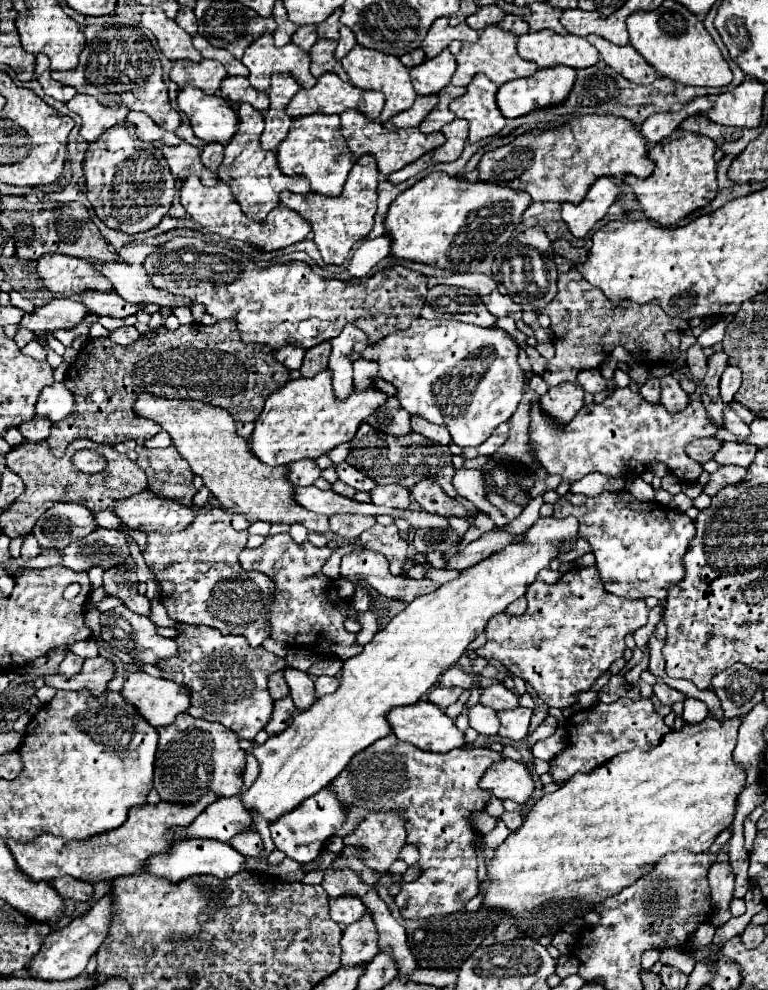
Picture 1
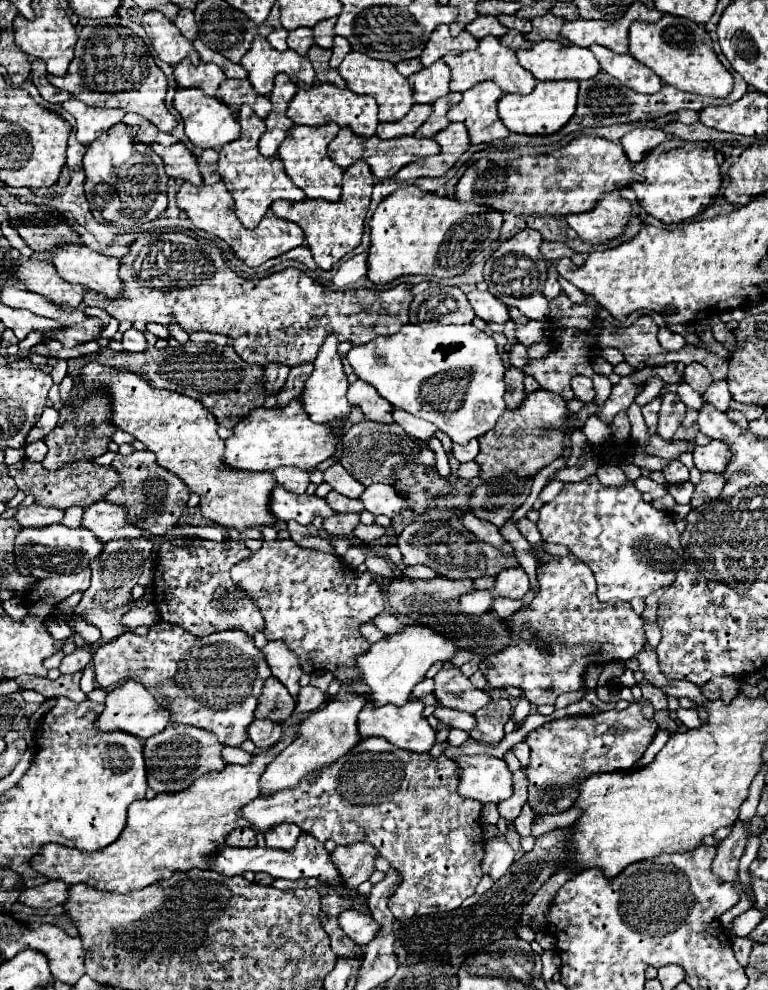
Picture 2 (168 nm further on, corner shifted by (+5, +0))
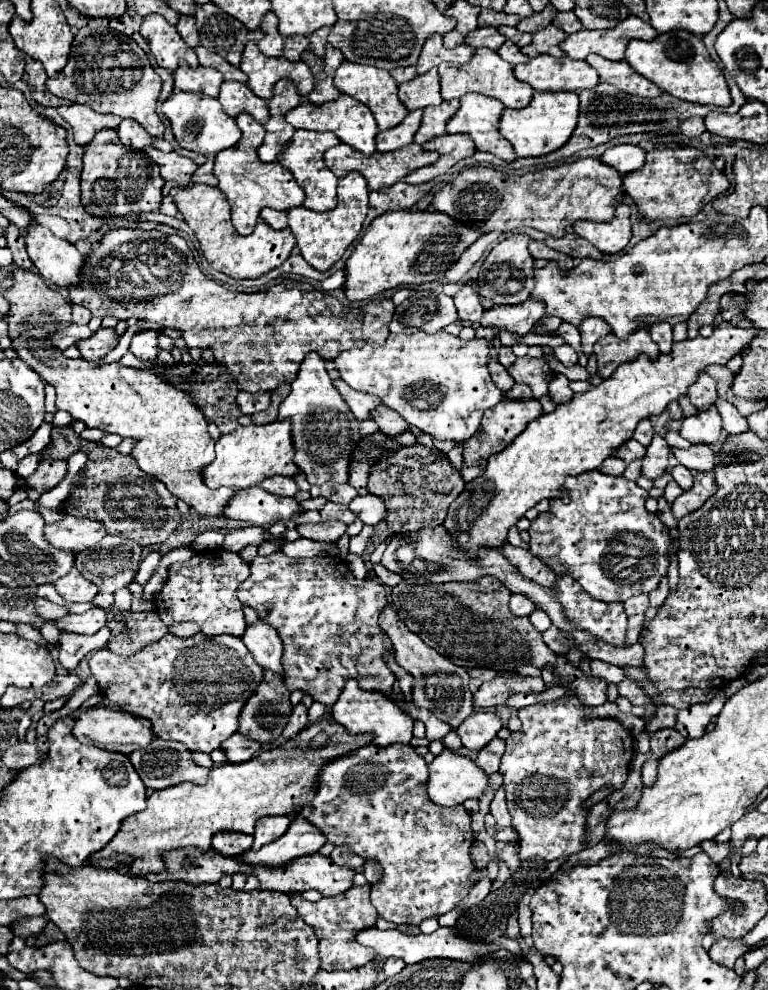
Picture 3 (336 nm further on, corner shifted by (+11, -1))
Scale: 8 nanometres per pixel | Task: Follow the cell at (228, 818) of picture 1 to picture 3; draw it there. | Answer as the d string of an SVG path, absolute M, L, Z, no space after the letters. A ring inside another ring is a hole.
M365 745L353 753L327 761L317 775L313 801L295 813L295 817L315 825L329 843L349 845L363 859L377 861L383 867L381 883L371 887L371 903L379 917L395 925L419 925L427 917L443 915L451 911L463 897L467 897L475 885L471 881L475 865L469 859L471 847L475 843L471 815L463 805L455 805L451 809L435 805L427 797L427 779L427 763L411 745Z

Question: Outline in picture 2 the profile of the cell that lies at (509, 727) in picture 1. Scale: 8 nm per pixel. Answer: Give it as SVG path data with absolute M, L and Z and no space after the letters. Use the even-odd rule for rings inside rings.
M491 700L485 708L477 710L475 714L475 728L469 730L469 736L477 742L485 744L499 744L505 736L503 726L511 718L511 702L509 700Z

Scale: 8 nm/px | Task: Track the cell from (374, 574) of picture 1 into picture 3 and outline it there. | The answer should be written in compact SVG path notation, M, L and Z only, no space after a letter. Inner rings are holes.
M481 577L473 583L409 583L401 581L391 589L389 605L395 607L401 621L421 635L429 647L435 647L455 665L489 667L495 671L515 671L523 663L535 667L555 665L555 677L563 687L573 687L577 699L587 705L603 705L607 701L607 681L585 677L565 657L551 653L541 639L541 633L531 625L529 617L515 617L509 611L509 589L493 577Z

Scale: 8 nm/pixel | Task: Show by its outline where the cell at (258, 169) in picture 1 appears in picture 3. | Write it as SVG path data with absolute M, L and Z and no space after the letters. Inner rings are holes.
M241 113L237 117L237 125L239 125L243 137L239 139L239 145L235 145L231 149L223 149L223 153L219 153L215 157L213 173L219 179L217 187L225 193L225 197L231 205L231 221L233 221L235 229L241 235L249 235L257 225L261 209L265 209L265 207L273 207L273 209L299 207L305 199L305 193L283 165L279 165L277 161L263 163L257 159L257 147L263 143L265 127L247 113Z

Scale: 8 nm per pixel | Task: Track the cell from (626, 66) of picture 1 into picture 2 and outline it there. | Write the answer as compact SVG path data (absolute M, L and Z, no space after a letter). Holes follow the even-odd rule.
M593 44L589 50L599 60L601 70L605 70L607 74L611 74L621 84L625 84L627 88L631 88L635 92L655 94L663 86L659 76L653 74L653 70L643 66L641 62L637 62L631 54L615 54L609 48L603 48L597 44Z

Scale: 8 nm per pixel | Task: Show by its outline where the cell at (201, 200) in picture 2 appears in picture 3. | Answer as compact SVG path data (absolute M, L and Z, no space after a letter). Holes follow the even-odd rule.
M195 183L189 187L171 189L171 197L173 197L177 209L181 211L185 223L193 229L195 237L199 239L207 261L217 271L221 271L233 279L261 277L263 273L279 267L291 255L291 249L295 247L295 237L293 237L291 229L275 231L273 227L265 225L263 221L257 223L257 227L251 235L239 235L231 223L229 201L225 199L225 195L219 187Z

